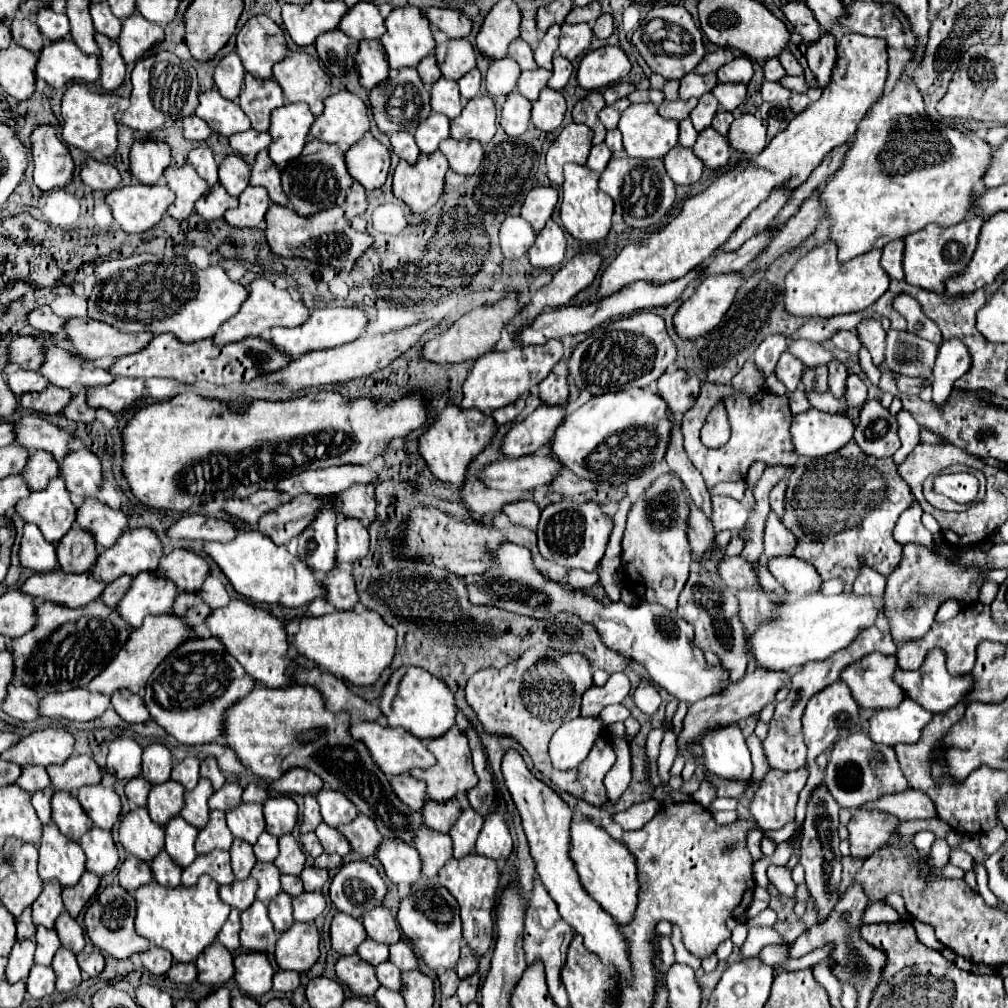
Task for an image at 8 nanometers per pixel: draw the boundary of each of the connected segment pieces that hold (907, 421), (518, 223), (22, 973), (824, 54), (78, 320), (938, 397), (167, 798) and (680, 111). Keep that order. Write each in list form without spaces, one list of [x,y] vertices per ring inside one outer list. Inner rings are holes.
[[[902,409],[898,415],[898,425],[900,425],[900,431],[898,431],[898,437],[900,437],[900,449],[894,453],[894,463],[902,463],[904,457],[912,451],[912,447],[916,447],[920,443],[920,437],[918,437],[918,431],[920,431],[920,425],[916,423],[916,419],[912,419],[912,413],[908,413],[906,409]]]
[[[506,217],[500,227],[500,245],[506,259],[520,259],[536,239],[534,229],[522,217]]]
[[[32,939],[14,943],[6,965],[6,979],[10,983],[16,983],[28,977],[28,971],[34,965],[34,949],[36,949],[36,943]]]
[[[822,35],[816,43],[808,45],[808,67],[814,73],[818,87],[826,87],[832,79],[832,69],[834,69],[834,61],[836,61],[836,43],[832,43],[832,39],[828,39],[828,35]]]
[[[72,317],[66,323],[66,337],[74,343],[76,355],[86,359],[132,355],[142,351],[150,341],[152,333],[124,333],[108,323],[94,321],[90,317]]]
[[[956,339],[944,341],[938,349],[934,371],[932,371],[932,389],[934,389],[932,401],[944,403],[952,393],[954,381],[960,375],[964,375],[968,367],[970,367],[970,359],[966,347]]]
[[[174,779],[154,785],[148,795],[148,811],[152,821],[164,825],[172,815],[178,815],[184,803],[182,795],[184,787],[180,787],[180,783],[176,783]]]
[[[676,99],[676,101],[662,101],[660,105],[660,115],[664,119],[676,119],[676,121],[682,121],[690,115],[690,111],[696,107],[698,99],[688,99],[688,101],[682,101],[682,99]]]

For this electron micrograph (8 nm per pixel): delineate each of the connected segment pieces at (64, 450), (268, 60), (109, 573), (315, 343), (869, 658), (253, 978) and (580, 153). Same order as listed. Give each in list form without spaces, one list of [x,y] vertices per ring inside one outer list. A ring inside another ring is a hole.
[[[26,415],[16,423],[16,441],[30,451],[50,451],[60,463],[70,453],[70,441],[74,441],[74,435],[52,425],[42,415]]]
[[[256,15],[240,29],[236,37],[236,53],[248,73],[258,79],[268,79],[272,77],[272,65],[286,55],[284,33],[270,17]]]
[[[150,527],[128,529],[116,547],[104,549],[92,569],[96,579],[112,583],[120,575],[136,577],[142,571],[156,569],[162,559],[162,543]]]
[[[324,307],[318,311],[312,311],[310,319],[298,327],[276,327],[270,333],[270,341],[282,349],[284,353],[298,357],[308,351],[318,351],[318,349],[330,349],[344,345],[348,341],[354,341],[366,331],[368,327],[368,315],[360,307]]]
[[[872,653],[872,655],[866,655],[864,659],[860,659],[858,663],[848,665],[842,671],[842,679],[850,687],[854,699],[856,699],[856,703],[860,703],[860,707],[864,707],[864,709],[894,709],[906,697],[906,691],[894,681],[896,671],[898,671],[896,655]]]
[[[248,951],[234,957],[234,981],[248,997],[260,997],[272,989],[274,967],[268,955],[260,951]]]
[[[570,123],[566,125],[560,135],[554,139],[546,153],[546,163],[548,163],[548,179],[552,181],[554,187],[560,187],[564,177],[562,177],[562,167],[564,163],[578,163],[584,165],[592,147],[592,129],[586,125]]]

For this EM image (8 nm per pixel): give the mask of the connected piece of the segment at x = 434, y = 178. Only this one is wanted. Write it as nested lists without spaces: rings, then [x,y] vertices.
[[[436,151],[436,153],[430,153],[430,155],[420,153],[418,161],[414,165],[400,159],[400,163],[394,171],[394,195],[398,199],[402,199],[406,205],[410,205],[410,209],[414,213],[424,213],[440,199],[442,189],[444,189],[444,173],[446,171],[448,171],[448,161],[442,155],[442,151]]]

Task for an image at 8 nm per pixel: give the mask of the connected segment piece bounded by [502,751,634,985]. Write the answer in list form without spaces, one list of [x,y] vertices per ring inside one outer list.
[[[508,751],[502,761],[502,773],[506,787],[512,795],[512,801],[522,817],[522,827],[530,843],[530,853],[536,861],[536,873],[540,875],[546,891],[556,901],[562,919],[584,937],[584,945],[588,951],[596,953],[604,965],[614,965],[618,975],[624,979],[626,985],[632,985],[632,961],[630,961],[630,945],[620,931],[620,925],[608,915],[582,887],[574,861],[570,857],[570,823],[572,823],[572,809],[568,803],[554,793],[546,783],[536,779],[522,757],[516,751]]]

